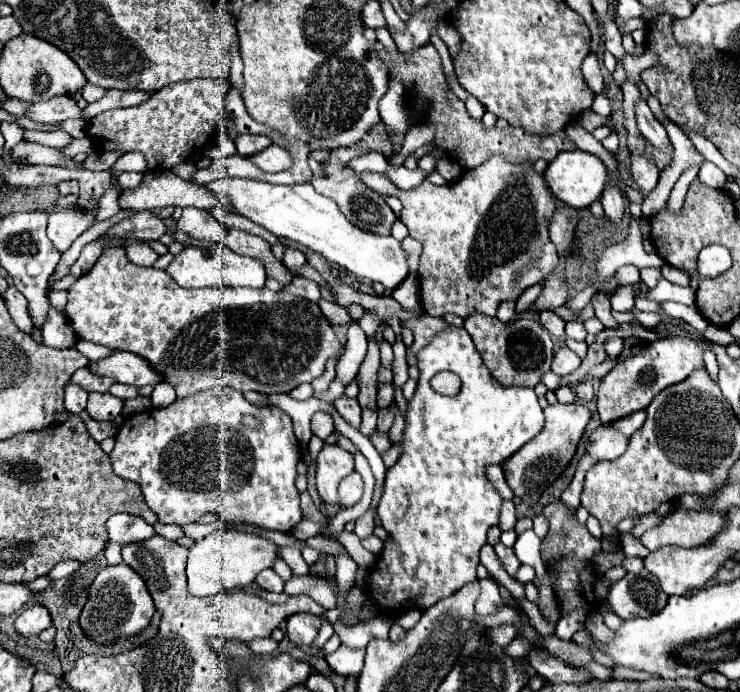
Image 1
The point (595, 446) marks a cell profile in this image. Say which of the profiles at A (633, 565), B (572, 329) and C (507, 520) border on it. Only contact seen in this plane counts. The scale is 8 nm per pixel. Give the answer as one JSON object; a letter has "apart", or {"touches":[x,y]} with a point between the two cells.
{"A":"apart","B":"apart","C":"apart"}

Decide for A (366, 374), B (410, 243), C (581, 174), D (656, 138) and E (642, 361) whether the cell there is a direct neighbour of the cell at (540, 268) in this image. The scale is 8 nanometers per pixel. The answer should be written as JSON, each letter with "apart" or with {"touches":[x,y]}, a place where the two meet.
{"A":"apart","B":{"touches":[419,242]},"C":{"touches":[546,184]},"D":"apart","E":"apart"}

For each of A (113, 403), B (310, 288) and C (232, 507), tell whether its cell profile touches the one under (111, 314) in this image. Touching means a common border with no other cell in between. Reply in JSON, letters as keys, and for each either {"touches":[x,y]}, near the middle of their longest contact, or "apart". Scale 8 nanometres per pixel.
{"A":"apart","B":{"touches":[299,296]},"C":{"touches":[213,387]}}

